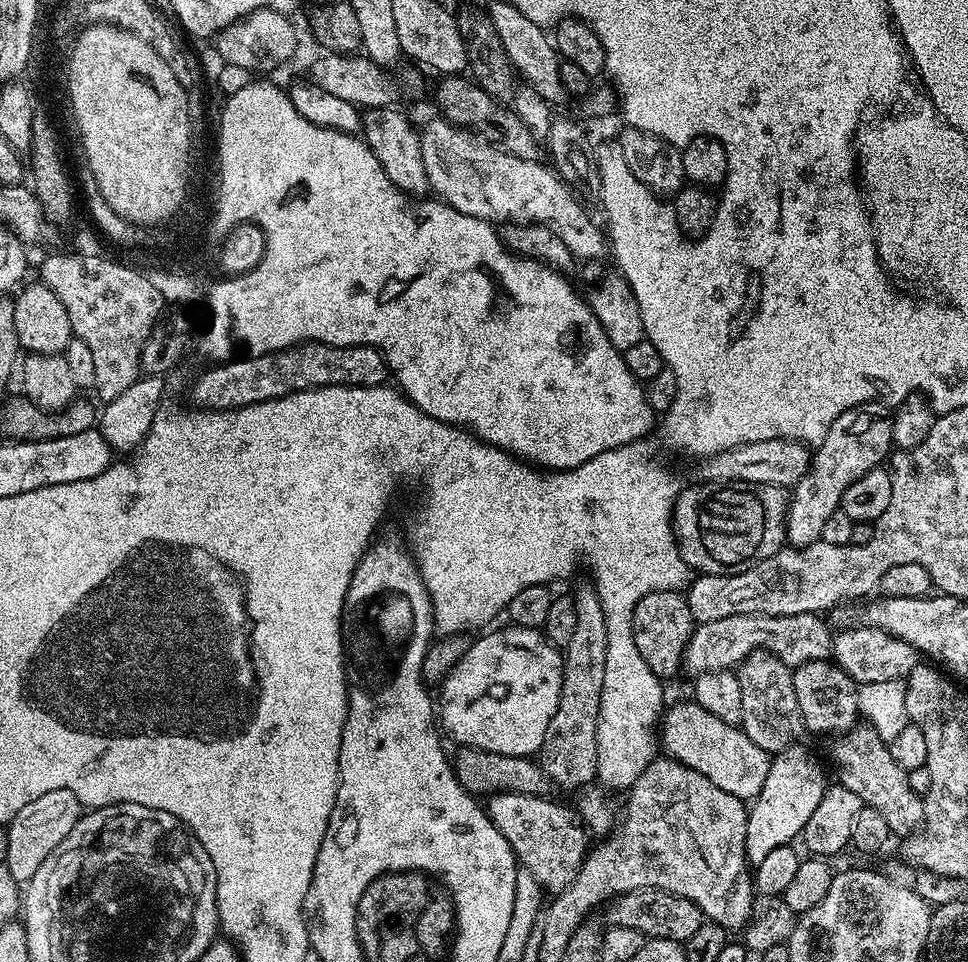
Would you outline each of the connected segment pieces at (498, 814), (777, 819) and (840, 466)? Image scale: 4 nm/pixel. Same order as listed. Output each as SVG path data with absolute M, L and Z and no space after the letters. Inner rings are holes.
M507 790L489 795L487 800L486 811L491 821L510 842L519 865L539 882L541 889L560 895L577 880L590 850L590 838L587 829L574 816L572 820L568 807L552 802L549 797Z
M795 743L771 757L765 785L748 811L746 850L751 865L762 862L777 846L793 843L803 833L806 822L822 802L828 787L823 766L801 743Z
M880 402L859 404L842 414L838 414L836 421L830 426L823 444L812 452L812 465L808 467L808 475L803 476L791 489L788 502L788 521L786 522L786 540L791 547L804 548L820 539L823 524L830 519L830 514L840 511L842 494L850 488L850 482L858 482L862 474L881 467L889 459L893 451L892 418Z

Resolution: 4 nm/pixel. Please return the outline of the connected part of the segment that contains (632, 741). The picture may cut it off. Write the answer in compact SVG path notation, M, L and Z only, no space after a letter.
M606 660L605 661L605 681L602 684L602 700L599 702L599 716L598 716L598 726L596 727L596 733L598 734L598 770L597 781L605 788L612 790L625 791L631 788L632 784L637 781L641 776L642 770L646 768L649 762L655 757L656 750L656 729L661 721L664 712L664 694L662 692L661 677L656 676L650 666L645 664L644 668L620 668L620 660Z

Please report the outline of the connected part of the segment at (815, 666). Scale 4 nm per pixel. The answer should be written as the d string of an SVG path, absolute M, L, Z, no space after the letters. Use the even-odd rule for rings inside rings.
M831 659L811 660L792 668L794 695L798 697L798 710L809 733L821 732L827 738L855 728L860 716L858 685Z

